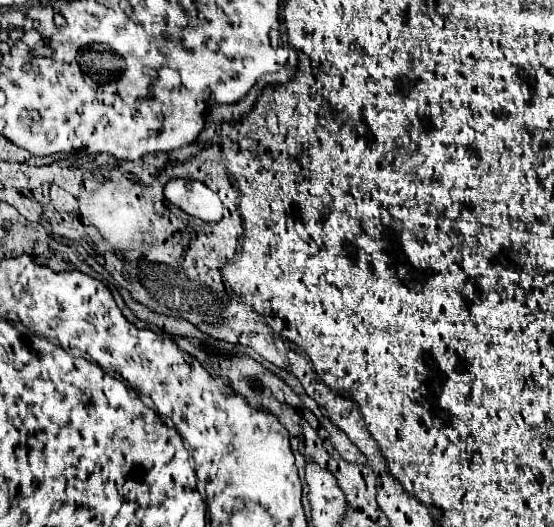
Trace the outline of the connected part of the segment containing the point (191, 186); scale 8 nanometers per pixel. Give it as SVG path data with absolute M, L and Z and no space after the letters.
M171 180L165 186L165 198L189 216L205 222L219 222L223 218L223 204L219 196L195 180Z

